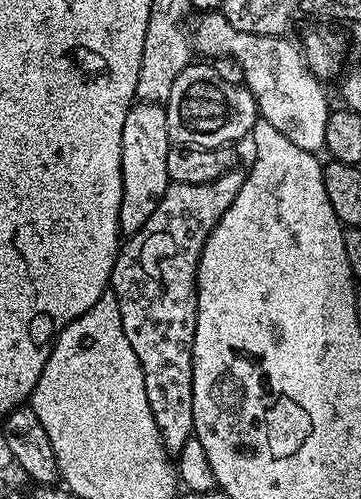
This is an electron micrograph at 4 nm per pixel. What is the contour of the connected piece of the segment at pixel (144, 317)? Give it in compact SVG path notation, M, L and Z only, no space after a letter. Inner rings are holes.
M236 167L209 183L168 184L157 211L149 215L141 231L122 242L113 263L109 289L121 311L125 339L129 339L143 372L153 423L157 423L161 443L171 455L179 454L195 432L193 335L197 327L195 276L201 251L246 178L246 172Z

